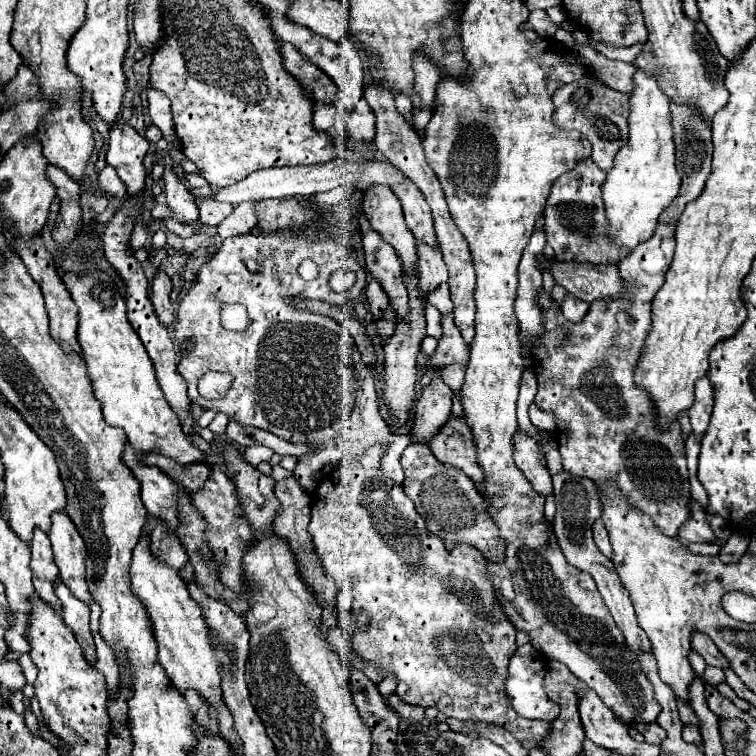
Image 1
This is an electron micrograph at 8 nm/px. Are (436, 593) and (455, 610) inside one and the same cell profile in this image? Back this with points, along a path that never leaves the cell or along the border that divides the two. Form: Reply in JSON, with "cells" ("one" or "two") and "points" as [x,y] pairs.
{"cells":"one","points":[[438,610]]}

